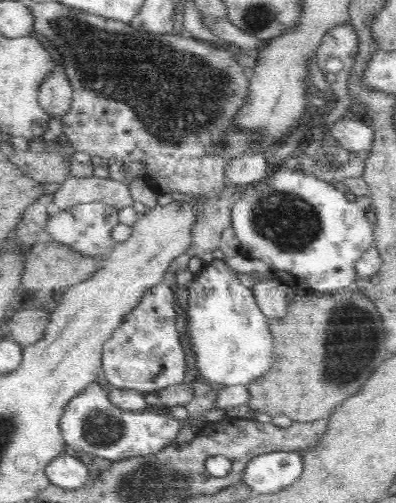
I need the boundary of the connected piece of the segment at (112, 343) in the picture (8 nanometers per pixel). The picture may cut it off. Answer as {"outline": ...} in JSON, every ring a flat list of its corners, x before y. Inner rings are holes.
{"outline":[[165,282,154,285,106,341,101,367,109,386,147,394,188,381,172,296,172,289]]}

